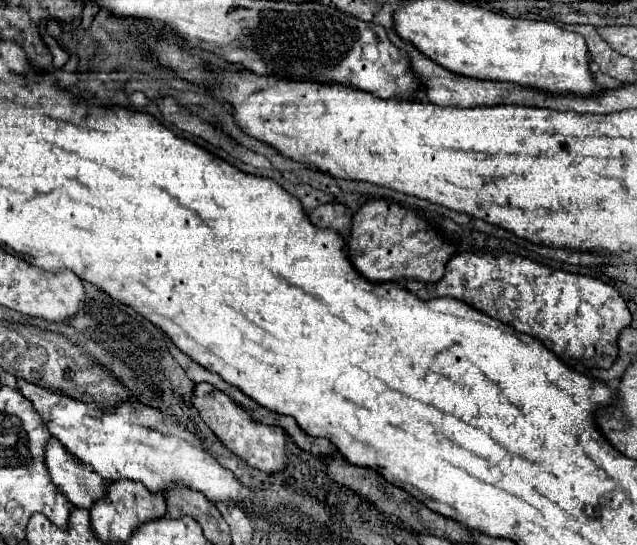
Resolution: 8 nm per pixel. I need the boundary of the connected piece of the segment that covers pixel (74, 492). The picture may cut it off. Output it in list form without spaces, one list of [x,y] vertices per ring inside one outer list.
[[[50,437],[44,447],[44,463],[48,467],[52,483],[60,489],[66,499],[76,505],[90,509],[100,497],[104,497],[106,479],[78,463],[56,437]]]

